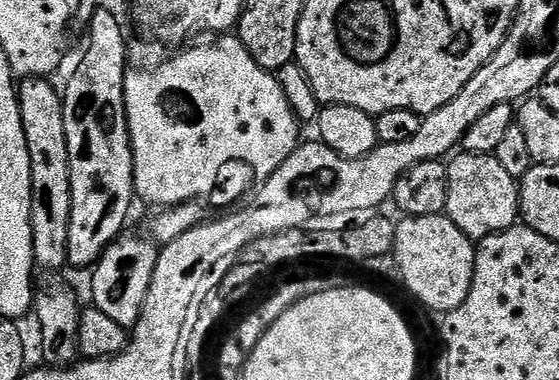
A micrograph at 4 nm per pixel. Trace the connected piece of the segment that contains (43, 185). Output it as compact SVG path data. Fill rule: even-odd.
M49 78L24 79L16 87L24 141L28 141L28 157L32 161L32 249L34 266L39 272L58 271L67 266L68 221L72 217L72 173L68 161L68 137L64 133L64 109L59 88L54 88L50 82Z

